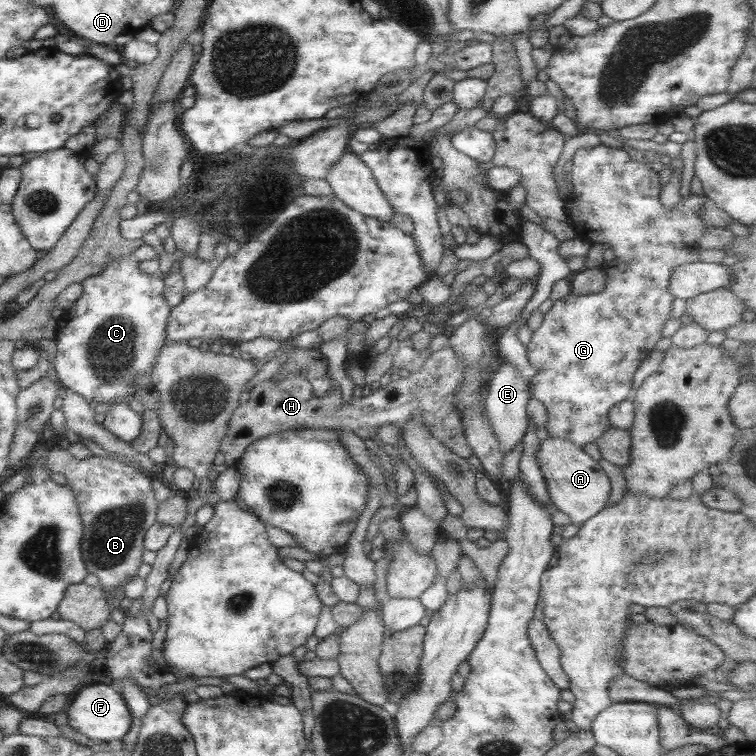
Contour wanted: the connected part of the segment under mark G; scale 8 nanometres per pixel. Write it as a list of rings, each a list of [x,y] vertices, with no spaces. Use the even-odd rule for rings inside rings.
[[[603,144],[593,147],[579,148],[572,157],[572,183],[573,192],[567,199],[567,209],[569,214],[569,224],[574,228],[579,238],[590,242],[591,244],[606,244],[612,252],[614,259],[610,263],[605,263],[599,267],[606,273],[604,288],[594,294],[580,295],[569,293],[568,296],[554,301],[553,306],[545,313],[543,322],[539,329],[536,329],[527,345],[527,357],[530,366],[536,368],[536,375],[530,382],[529,392],[531,398],[538,400],[546,407],[548,413],[546,428],[543,430],[544,437],[560,438],[572,442],[572,444],[582,449],[587,444],[596,443],[598,438],[602,437],[606,431],[611,428],[608,413],[616,404],[631,398],[633,375],[639,365],[647,358],[649,353],[655,350],[656,342],[660,340],[662,328],[668,319],[672,317],[672,301],[675,299],[668,290],[670,277],[673,275],[677,266],[690,264],[700,261],[701,249],[697,244],[698,239],[706,232],[707,224],[700,218],[701,208],[705,205],[707,197],[705,195],[688,194],[686,198],[681,198],[672,208],[666,208],[659,199],[661,191],[659,174],[648,167],[647,163],[637,162],[628,156],[624,149],[618,147],[608,147]]]

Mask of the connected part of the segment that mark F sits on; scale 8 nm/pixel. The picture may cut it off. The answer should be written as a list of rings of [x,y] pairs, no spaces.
[[[91,683],[74,696],[72,704],[68,706],[68,724],[82,733],[85,737],[90,737],[98,743],[110,740],[121,740],[130,730],[133,721],[131,712],[128,710],[127,702],[122,694],[118,693],[112,685],[105,683]]]

